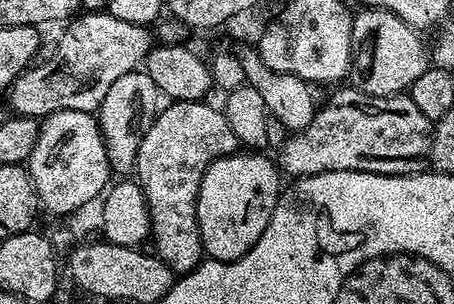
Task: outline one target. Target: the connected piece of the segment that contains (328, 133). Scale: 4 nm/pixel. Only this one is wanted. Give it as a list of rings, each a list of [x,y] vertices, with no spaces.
[[[347,88],[348,90],[340,90],[328,103],[321,105],[317,109],[314,120],[310,120],[310,124],[306,124],[306,128],[289,133],[288,138],[284,142],[284,147],[278,152],[278,162],[282,167],[285,175],[292,174],[293,179],[305,178],[311,174],[321,174],[322,172],[370,172],[371,174],[418,174],[421,173],[429,165],[430,155],[432,152],[432,128],[434,123],[426,116],[422,116],[422,112],[418,112],[418,107],[414,105],[414,100],[410,96],[404,94],[391,94],[390,96],[370,96],[366,92],[355,88]]]

